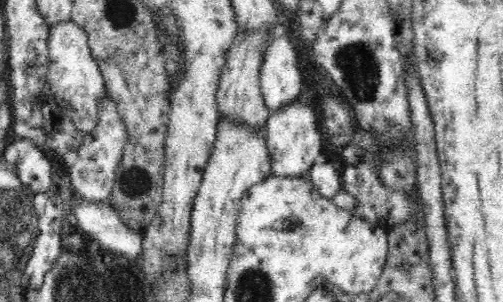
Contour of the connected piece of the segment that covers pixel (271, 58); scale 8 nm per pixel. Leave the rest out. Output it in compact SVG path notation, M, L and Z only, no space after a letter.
M286 30L278 39L274 39L272 45L268 46L263 65L261 66L261 95L265 105L268 107L268 111L277 110L294 103L294 101L298 101L300 93L302 93L302 85L304 85L304 82L302 71L298 69L296 47Z

